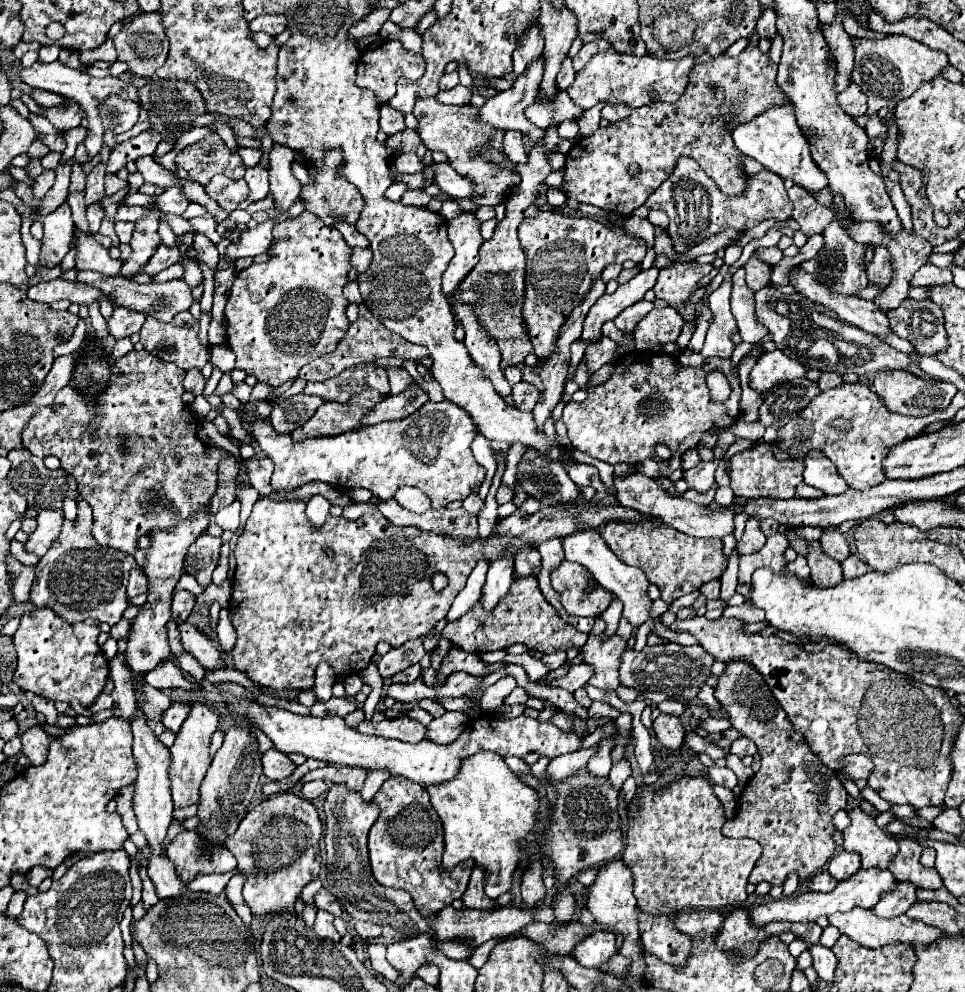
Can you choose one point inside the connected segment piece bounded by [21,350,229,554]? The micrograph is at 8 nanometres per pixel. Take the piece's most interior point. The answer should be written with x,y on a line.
145,468

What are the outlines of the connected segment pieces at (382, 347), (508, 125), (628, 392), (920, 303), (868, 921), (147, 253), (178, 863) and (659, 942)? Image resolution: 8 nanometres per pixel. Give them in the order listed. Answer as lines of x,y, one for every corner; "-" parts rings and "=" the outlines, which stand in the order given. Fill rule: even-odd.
361,304
359,306
359,320
353,322
345,334
345,338
341,340
339,348
335,352
331,352
329,356
323,356
323,358
317,358
317,360
311,360
307,366
301,368
299,372
299,378
303,380
309,380
309,382
323,382
327,378
333,378
337,374
341,374
345,368
351,368
355,364
361,364
361,362
369,362
369,360
377,360
377,358
385,358
385,356
395,356
395,358
403,358
403,360
421,360
421,358
429,358
429,350
427,348
421,348
421,346
413,346
409,344
407,340
401,340
401,336
389,332
387,328
383,328
383,324
371,314
371,310
=
543,54
539,58
535,58
531,62
531,66
517,76
517,80
513,82
513,86
505,92
499,92
495,96
491,96
481,108
479,108
479,120
485,122
485,124
491,124
495,128
501,128
501,130
519,130
523,134
527,134
535,144
539,144
543,140
545,132
541,128
537,128
535,124
531,124
527,118
525,118
525,108
535,104
535,94
539,90
539,84
541,84
541,76
543,76
=
633,352
633,354
625,356
623,360
615,362
615,372
605,384
601,384
597,388
587,388
589,396
585,402
579,402
579,404
569,402
563,410
563,422
567,426
567,436
573,444
573,448
589,454
593,458
599,458
611,466
619,464
619,462
639,464
645,458
651,458
655,454
655,444
659,440
663,440
675,454
681,440
689,432
707,432
707,430
731,426
739,416
741,386
739,386
737,372
733,372
731,360
709,358
707,362
709,364
705,368
689,368
689,366
679,368
677,362
673,360
673,356
659,356
659,354
651,354
651,352
-
713,370
721,370
731,384
731,396
723,404
711,404
711,394
705,384
707,374
=
903,300
897,310
889,312
889,326
899,338
909,340
919,354
935,356
945,348
941,308
929,300
=
855,908
851,912
845,914
833,914
829,916
829,924
835,926
841,934
849,936
851,940
869,946
869,948
879,948
885,944
895,944
895,942
907,942
907,944
931,944
935,942
941,932
939,928
927,926
921,920
911,920
905,914
903,916
895,916
895,918
879,918
873,914
873,910
865,910
865,908
=
151,204
149,206
151,214
139,218
135,222
135,230
133,230
133,238
131,238
131,256
123,262
121,266
121,276
123,278
133,278
135,274
141,272
141,268
149,262
149,258
155,254
155,250
161,244
157,226
159,226
159,210
=
183,830
183,834
177,834
175,840
171,840
167,856
173,860
181,880
185,882
191,882
199,874
229,872
237,866
235,856
227,848
207,850
205,844
201,844
201,838
189,830
=
639,912
639,932
645,952
655,954
673,966
681,966
689,958
691,940
685,934
675,932
669,916
649,916

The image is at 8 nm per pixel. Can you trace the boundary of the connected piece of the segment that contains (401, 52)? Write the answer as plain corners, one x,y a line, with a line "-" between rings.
385,42
375,50
365,50
357,66
357,86
375,94
379,104
387,104
395,96
399,78
419,80
425,64
419,54
407,52
401,42

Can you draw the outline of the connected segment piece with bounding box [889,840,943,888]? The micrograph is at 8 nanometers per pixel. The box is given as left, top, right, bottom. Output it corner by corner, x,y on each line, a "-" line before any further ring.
901,840
899,842
899,854
889,862
889,872
895,876
895,880
903,882
909,880
919,888
941,888
941,876
937,876
937,870
927,870
919,862
921,846
913,844
913,840

